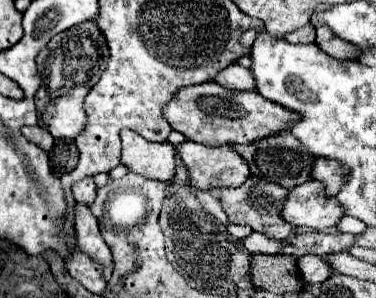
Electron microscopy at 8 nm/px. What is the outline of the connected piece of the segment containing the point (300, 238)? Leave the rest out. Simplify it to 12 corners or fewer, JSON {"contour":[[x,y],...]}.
{"contour":[[291,234],[281,254],[327,256],[355,242],[353,234]]}

